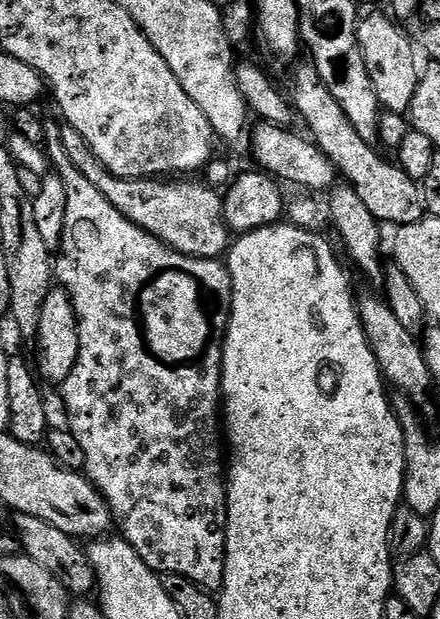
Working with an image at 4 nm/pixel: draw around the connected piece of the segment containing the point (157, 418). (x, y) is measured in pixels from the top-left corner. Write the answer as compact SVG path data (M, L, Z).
M60 128L47 129L46 151L55 175L62 178L66 186L66 226L64 239L60 241L58 255L54 260L54 276L59 287L70 294L78 322L78 362L62 385L64 404L68 407L67 427L78 438L84 455L83 471L92 485L104 495L104 501L112 512L115 527L120 527L119 535L131 546L157 574L181 576L194 582L205 592L219 593L224 586L224 547L226 546L226 456L220 453L222 444L222 393L220 375L224 365L224 335L228 329L228 319L232 313L232 276L228 273L227 263L219 259L203 260L176 252L146 230L134 226L98 190L98 186L86 178L70 157L60 141Z

